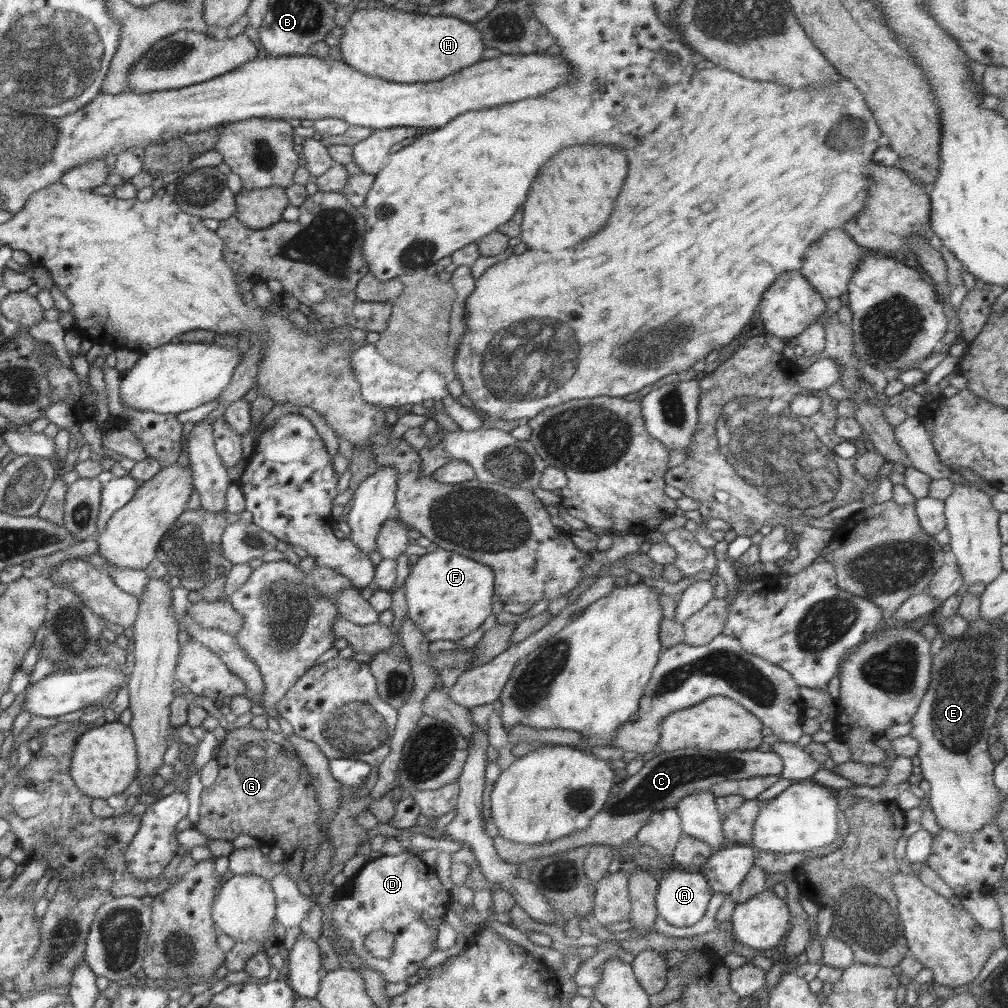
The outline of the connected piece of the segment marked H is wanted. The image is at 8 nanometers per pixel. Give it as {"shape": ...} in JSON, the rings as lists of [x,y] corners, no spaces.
{"shape":[[[379,5],[368,9],[354,9],[340,40],[341,60],[352,68],[370,76],[379,76],[393,83],[419,83],[435,81],[458,72],[482,59],[485,44],[474,24],[453,16],[430,16],[402,12],[394,7]]]}

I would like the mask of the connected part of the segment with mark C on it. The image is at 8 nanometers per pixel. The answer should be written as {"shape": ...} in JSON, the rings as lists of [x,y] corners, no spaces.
{"shape":[[[688,747],[670,752],[660,751],[644,763],[642,769],[632,776],[620,780],[620,792],[609,797],[593,817],[589,828],[571,832],[568,836],[539,845],[518,844],[497,835],[493,845],[498,857],[506,864],[519,866],[532,859],[550,857],[557,853],[600,843],[610,845],[618,853],[618,848],[632,840],[644,823],[655,813],[665,808],[674,809],[676,803],[698,789],[711,790],[711,786],[723,780],[744,780],[752,777],[780,775],[783,760],[774,751],[762,752],[757,749],[728,752],[707,751]]]}

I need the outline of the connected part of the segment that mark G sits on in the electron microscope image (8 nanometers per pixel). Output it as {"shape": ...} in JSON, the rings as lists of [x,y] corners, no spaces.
{"shape":[[[252,726],[240,727],[228,733],[221,744],[220,751],[217,754],[219,764],[219,773],[213,785],[204,787],[201,792],[201,804],[199,806],[199,821],[195,828],[198,832],[210,839],[227,840],[232,842],[240,834],[249,834],[253,836],[260,844],[273,848],[277,846],[286,852],[308,852],[312,858],[322,843],[332,845],[332,857],[328,861],[328,868],[336,865],[343,865],[350,858],[358,854],[358,846],[367,838],[368,829],[362,828],[355,823],[356,815],[368,808],[368,798],[353,799],[353,794],[358,792],[366,783],[366,779],[359,786],[343,786],[341,789],[347,789],[348,793],[343,795],[341,790],[341,799],[339,800],[339,809],[327,822],[317,822],[318,815],[321,813],[315,790],[310,786],[311,777],[307,768],[299,759],[292,743],[284,734],[276,733],[271,729],[257,729]]]}

